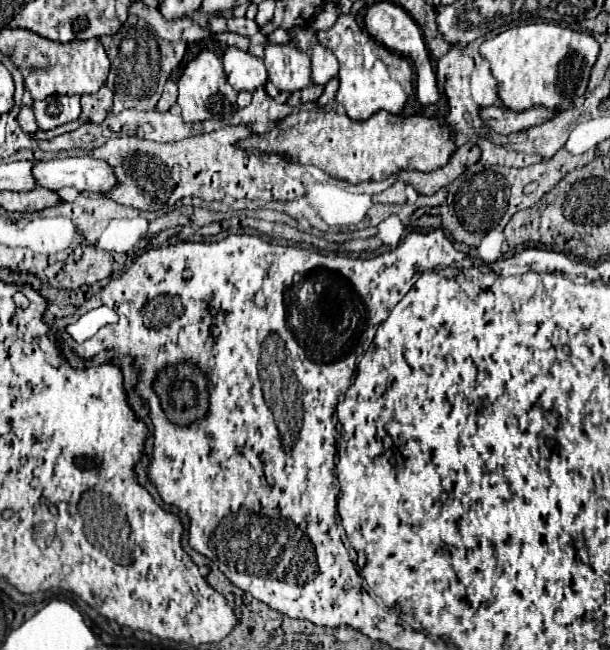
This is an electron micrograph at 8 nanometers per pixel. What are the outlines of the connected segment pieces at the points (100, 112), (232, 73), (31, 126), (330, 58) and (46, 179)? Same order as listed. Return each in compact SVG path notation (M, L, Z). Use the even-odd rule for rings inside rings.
M102 86L96 94L84 94L82 96L82 116L94 124L100 124L110 108L112 108L112 90L108 86Z
M228 48L222 56L222 64L228 82L236 92L240 90L254 92L256 88L262 88L268 80L264 62L238 48Z
M22 106L22 108L20 108L18 122L20 122L20 128L22 128L26 134L30 134L30 132L36 132L36 130L38 130L36 120L34 120L34 112L32 112L32 106Z
M316 44L312 48L312 82L314 84L328 84L338 74L338 60L332 50Z
M90 156L52 158L34 162L32 176L36 178L36 186L54 192L64 186L70 186L78 192L104 194L118 182L114 178L112 168L104 160L96 160Z

